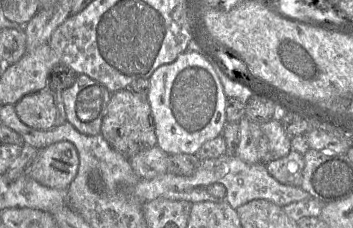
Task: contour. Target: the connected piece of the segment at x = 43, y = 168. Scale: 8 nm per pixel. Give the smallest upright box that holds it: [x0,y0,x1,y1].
[29,141,78,190]

